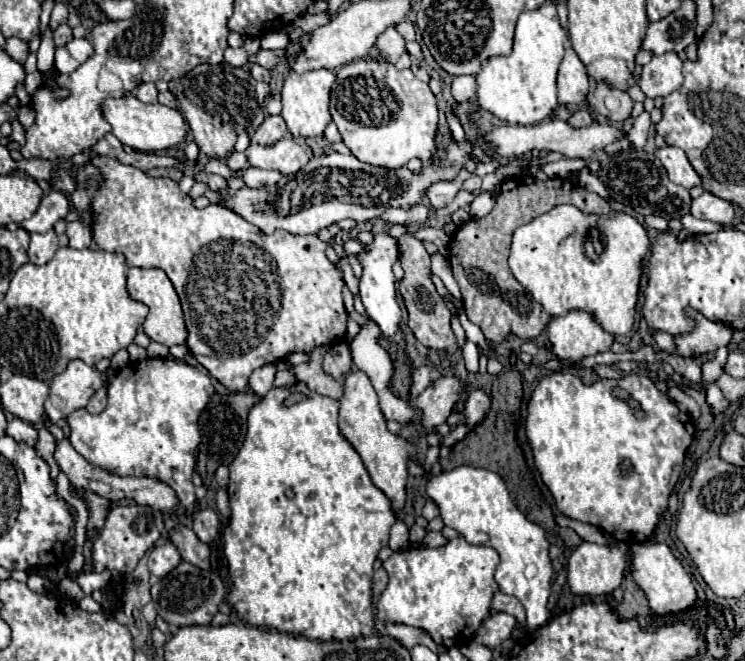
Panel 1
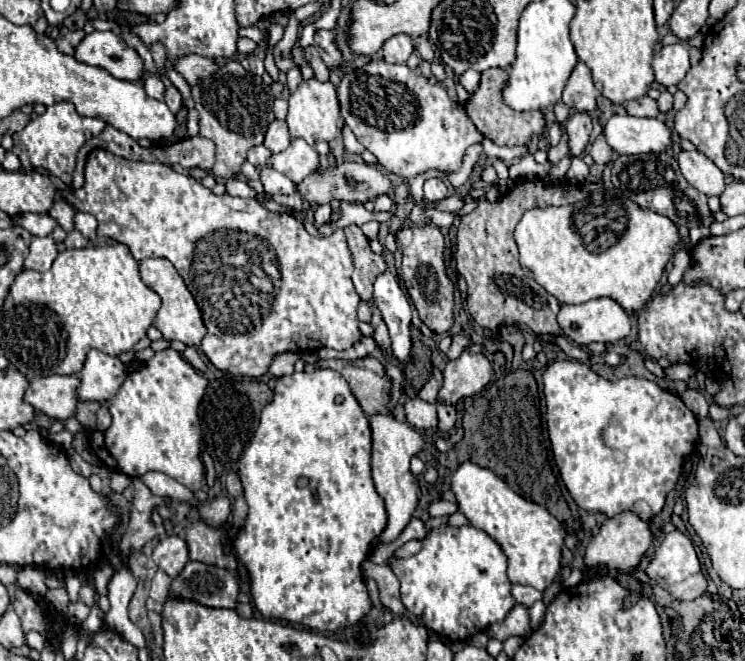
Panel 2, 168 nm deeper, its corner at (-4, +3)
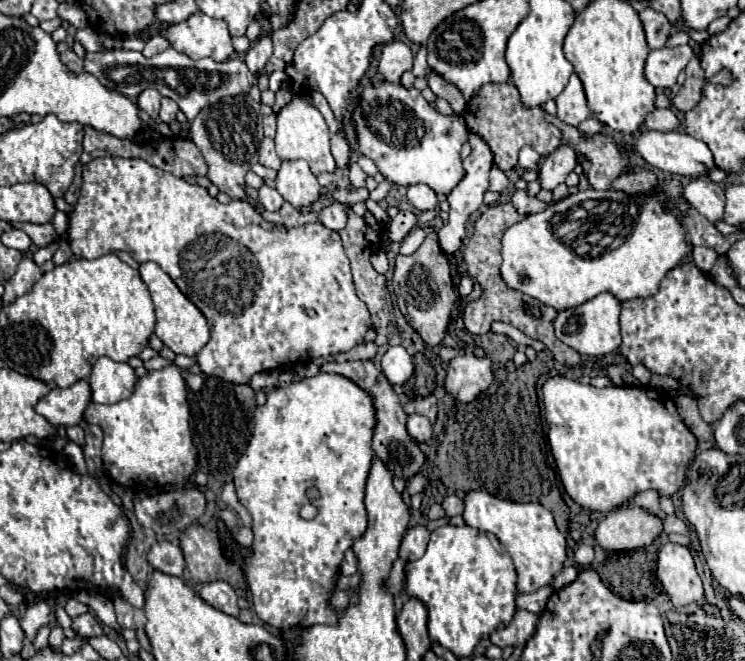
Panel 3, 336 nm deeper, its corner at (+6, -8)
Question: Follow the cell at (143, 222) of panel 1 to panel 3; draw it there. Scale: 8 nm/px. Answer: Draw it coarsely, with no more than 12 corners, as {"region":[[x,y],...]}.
{"region":[[86,164],[74,256],[152,260],[236,384],[372,328],[338,232]]}

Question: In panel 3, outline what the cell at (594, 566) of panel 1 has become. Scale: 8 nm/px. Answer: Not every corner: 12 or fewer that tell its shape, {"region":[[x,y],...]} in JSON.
{"region":[[646,508],[612,510],[596,530],[608,552],[650,546],[664,520]]}

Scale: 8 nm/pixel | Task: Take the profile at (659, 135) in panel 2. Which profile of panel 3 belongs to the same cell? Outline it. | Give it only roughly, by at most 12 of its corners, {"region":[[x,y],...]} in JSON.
{"region":[[682,130],[636,136],[650,166],[684,178],[716,168],[708,144]]}

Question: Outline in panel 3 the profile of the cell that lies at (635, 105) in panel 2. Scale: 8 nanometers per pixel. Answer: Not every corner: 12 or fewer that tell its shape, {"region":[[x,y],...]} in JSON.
{"region":[[674,110],[648,114],[648,130],[670,132],[680,126]]}

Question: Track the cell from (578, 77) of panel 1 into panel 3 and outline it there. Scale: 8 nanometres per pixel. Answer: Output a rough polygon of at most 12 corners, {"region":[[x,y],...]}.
{"region":[[576,74],[558,94],[558,118],[578,126],[592,116]]}

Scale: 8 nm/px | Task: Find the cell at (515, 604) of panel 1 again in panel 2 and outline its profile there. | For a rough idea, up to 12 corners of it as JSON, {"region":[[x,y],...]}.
{"region":[[512,585],[512,597],[524,607],[542,599],[534,587]]}

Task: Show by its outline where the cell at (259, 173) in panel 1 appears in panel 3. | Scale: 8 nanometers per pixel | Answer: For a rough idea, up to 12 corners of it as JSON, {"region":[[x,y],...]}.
{"region":[[266,184],[258,190],[268,212],[280,210],[284,198]]}

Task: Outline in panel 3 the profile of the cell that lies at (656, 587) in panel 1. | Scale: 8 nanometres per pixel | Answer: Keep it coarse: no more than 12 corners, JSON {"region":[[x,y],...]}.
{"region":[[666,542],[656,574],[676,608],[704,600],[690,548]]}

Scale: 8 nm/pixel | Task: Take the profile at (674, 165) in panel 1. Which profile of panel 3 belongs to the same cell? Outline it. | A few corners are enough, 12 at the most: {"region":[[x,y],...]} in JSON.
{"region":[[706,176],[684,186],[684,198],[712,224],[724,216],[724,190]]}

